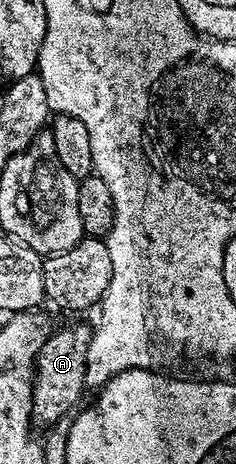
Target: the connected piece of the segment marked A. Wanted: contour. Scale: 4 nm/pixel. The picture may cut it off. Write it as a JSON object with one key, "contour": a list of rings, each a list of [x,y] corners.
{"contour":[[[91,324],[64,325],[57,333],[49,332],[44,338],[36,356],[36,380],[32,382],[32,416],[44,427],[65,420],[73,412],[72,405],[86,393],[86,351],[90,351],[92,330]]]}

